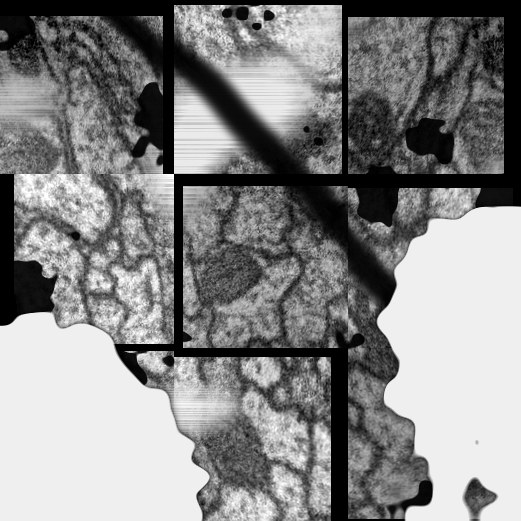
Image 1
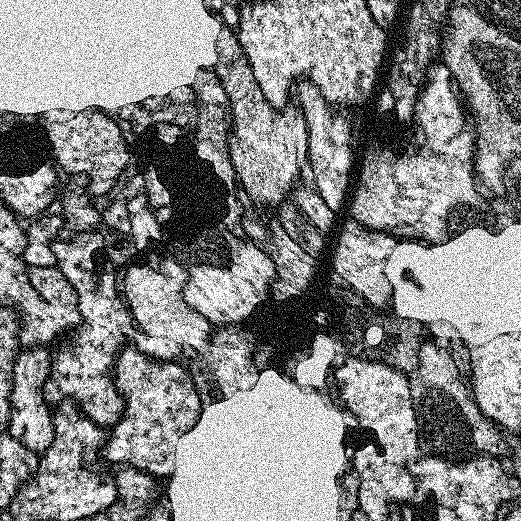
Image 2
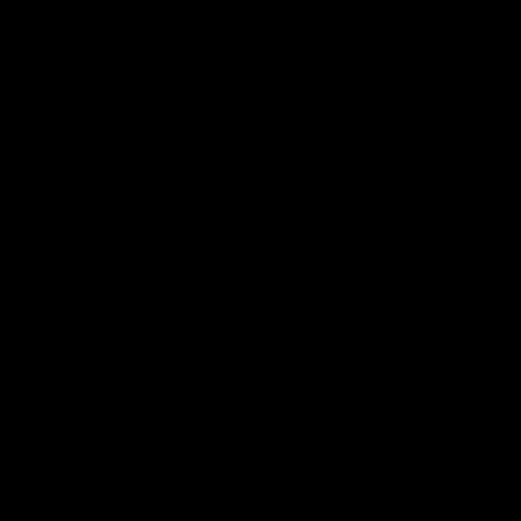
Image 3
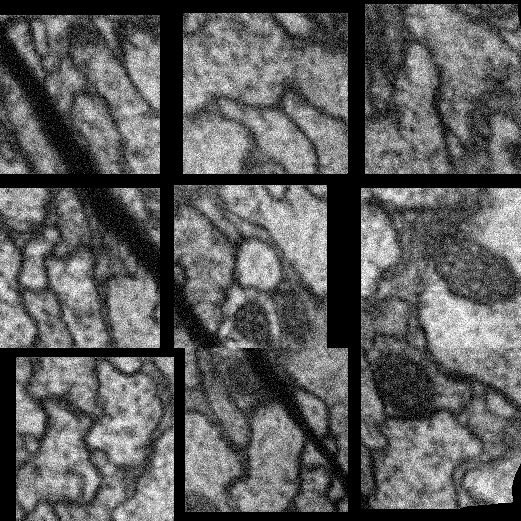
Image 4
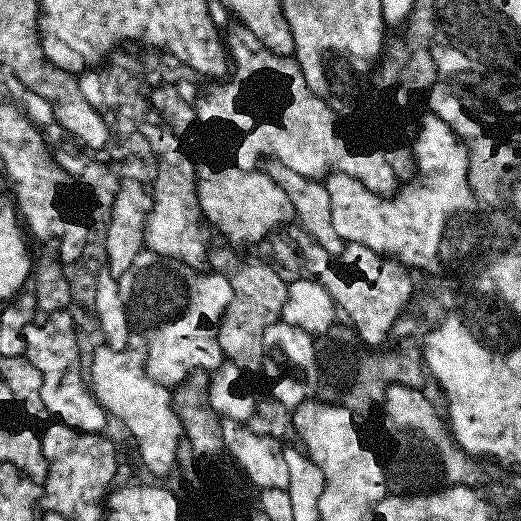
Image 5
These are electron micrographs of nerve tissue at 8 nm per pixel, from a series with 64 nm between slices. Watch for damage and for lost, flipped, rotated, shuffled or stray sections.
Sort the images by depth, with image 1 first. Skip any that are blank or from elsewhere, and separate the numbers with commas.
1, 5, 2, 4

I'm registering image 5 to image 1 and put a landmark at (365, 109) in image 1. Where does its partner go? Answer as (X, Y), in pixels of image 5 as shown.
(333, 72)

